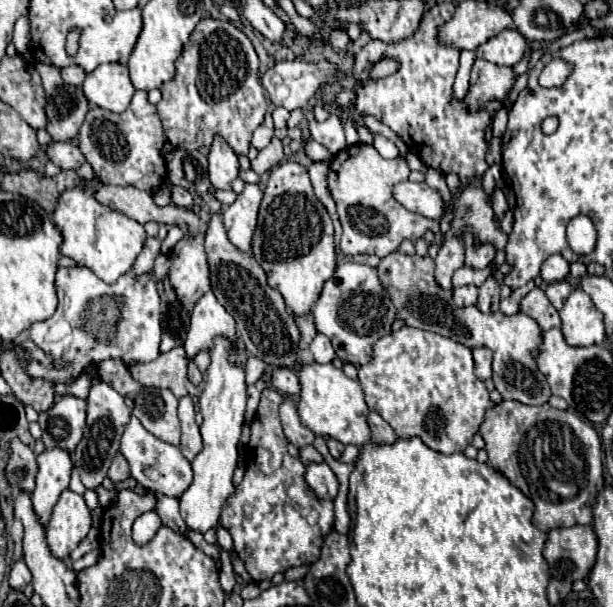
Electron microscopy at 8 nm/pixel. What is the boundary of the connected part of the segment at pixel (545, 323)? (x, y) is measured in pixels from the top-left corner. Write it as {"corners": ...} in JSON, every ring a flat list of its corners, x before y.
{"corners":[[538,286,532,292,526,294,526,298,520,302,520,308,522,308,524,314,534,318,544,332,562,324,560,316,558,316,558,310,550,304,544,290,538,288]]}

